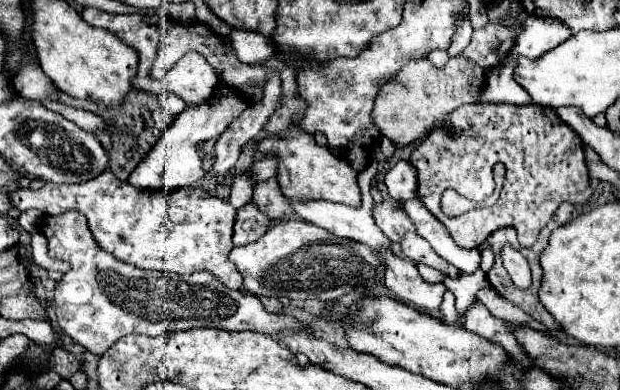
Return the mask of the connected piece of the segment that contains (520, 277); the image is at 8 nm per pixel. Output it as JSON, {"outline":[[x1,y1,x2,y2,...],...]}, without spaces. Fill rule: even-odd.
{"outline":[[504,244,504,246,502,246,500,256,502,256,502,264,504,264,504,268,508,270,512,282,514,282,518,288,522,288,522,290,530,288,532,276,530,276,530,266,528,266,526,258,524,258,518,250,514,250,510,244]]}

